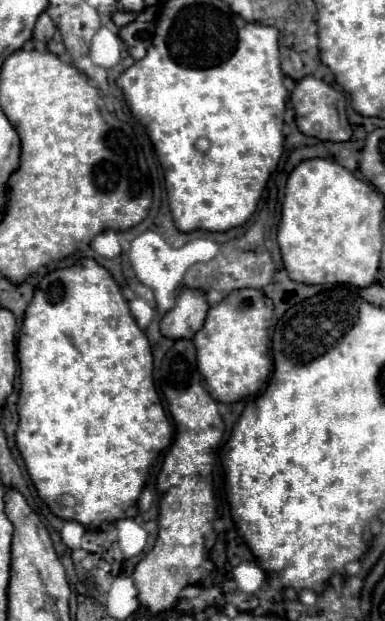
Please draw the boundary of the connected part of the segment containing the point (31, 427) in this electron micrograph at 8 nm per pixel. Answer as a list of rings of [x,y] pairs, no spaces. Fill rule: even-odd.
[[[84,257],[76,261],[72,267],[56,269],[40,279],[40,283],[34,289],[34,297],[24,313],[22,329],[18,333],[18,365],[20,365],[20,391],[18,391],[18,429],[16,429],[16,443],[22,453],[22,459],[26,463],[26,469],[38,489],[38,495],[48,503],[48,507],[62,519],[78,521],[82,525],[94,525],[100,527],[104,521],[112,523],[124,517],[136,517],[138,515],[138,497],[144,487],[144,479],[148,473],[148,467],[152,461],[160,455],[162,449],[166,449],[172,443],[174,429],[162,409],[160,397],[154,387],[152,379],[152,351],[150,343],[146,339],[146,333],[136,325],[128,301],[122,297],[118,283],[112,279],[112,275],[98,265],[94,259]]]

